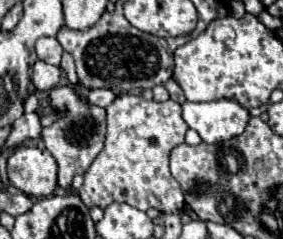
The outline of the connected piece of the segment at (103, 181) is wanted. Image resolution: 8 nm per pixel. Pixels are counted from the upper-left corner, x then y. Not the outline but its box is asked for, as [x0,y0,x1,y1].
[79,94,187,214]

